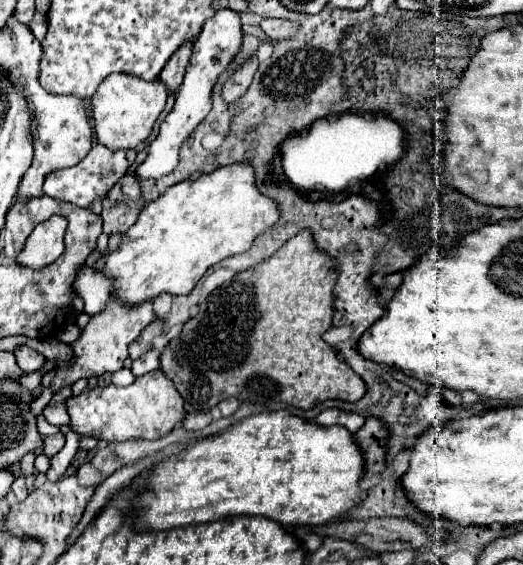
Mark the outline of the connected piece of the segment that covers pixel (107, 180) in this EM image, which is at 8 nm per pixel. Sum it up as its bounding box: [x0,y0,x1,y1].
[43,143,129,207]

